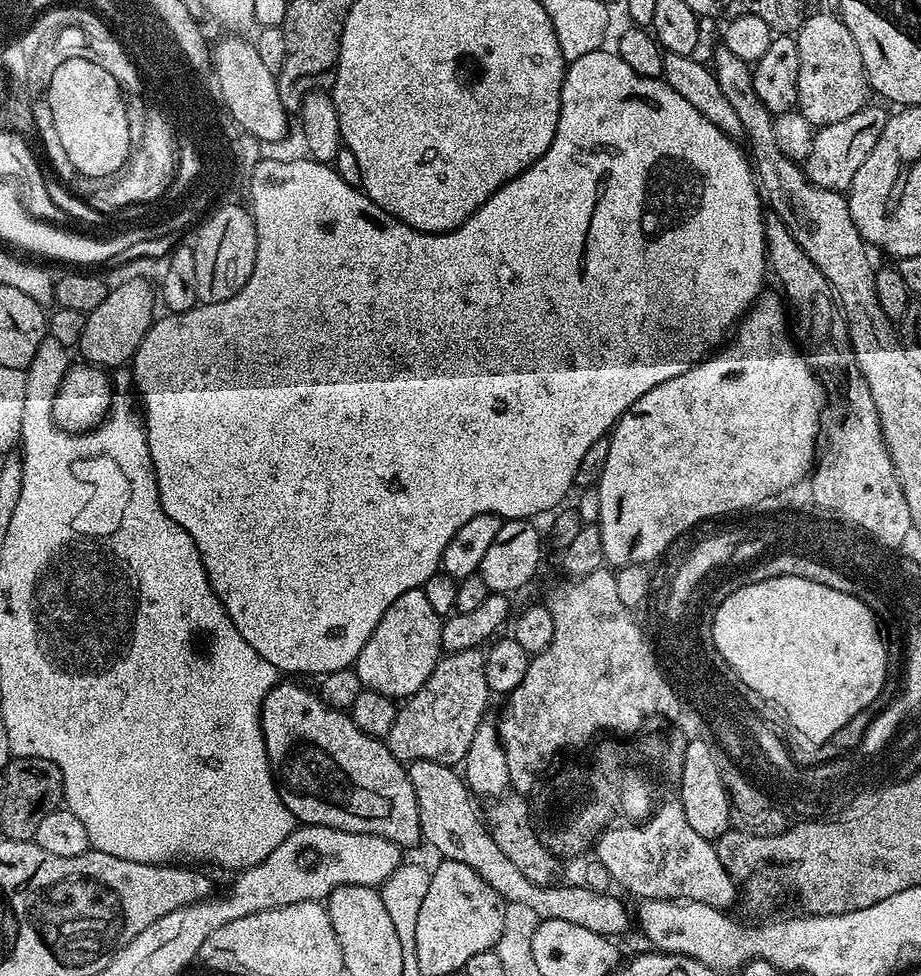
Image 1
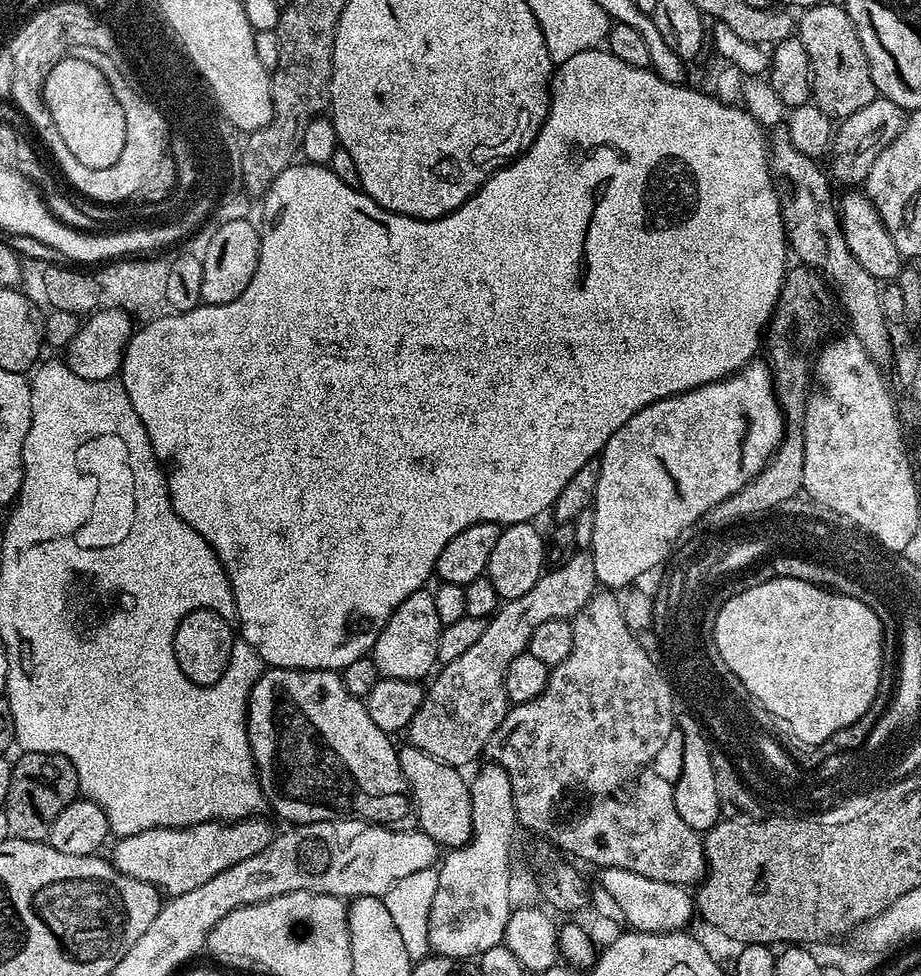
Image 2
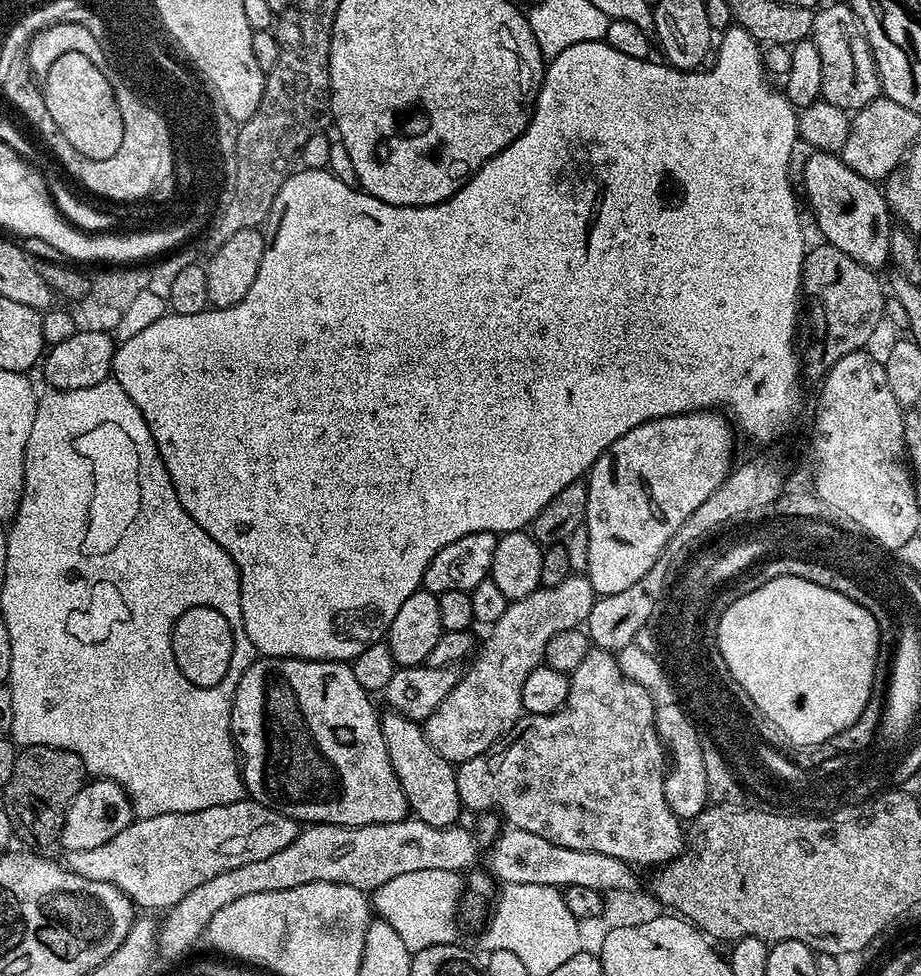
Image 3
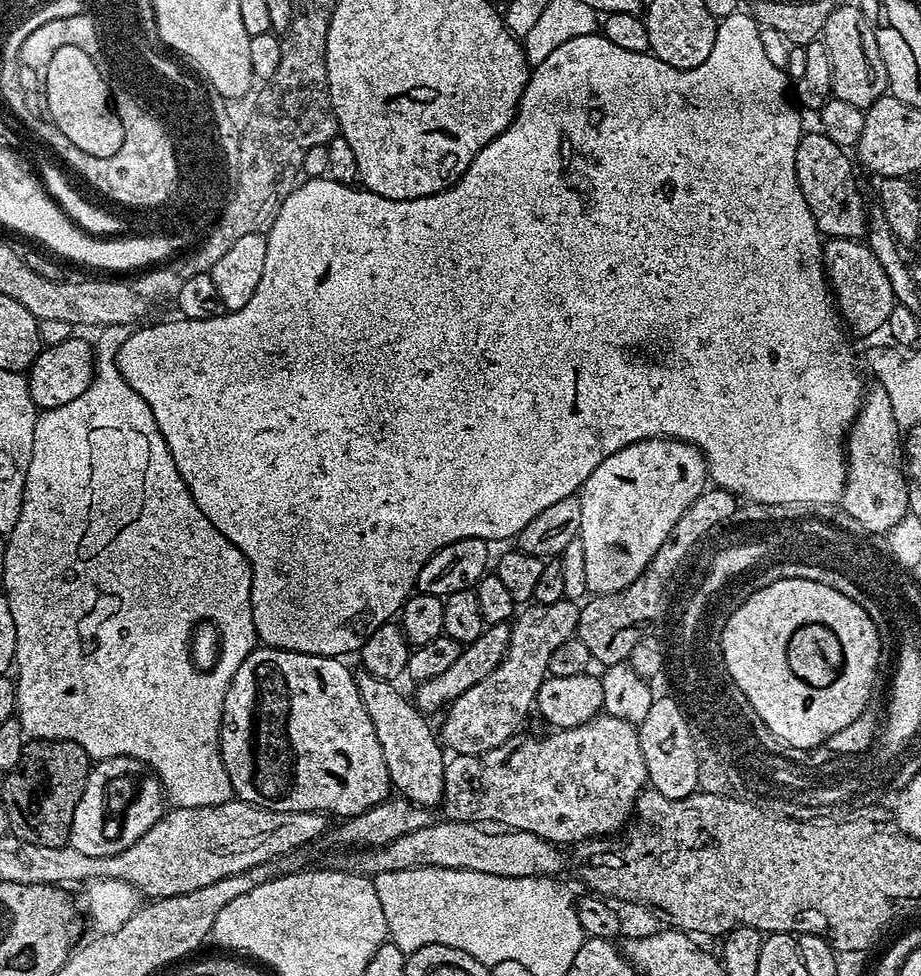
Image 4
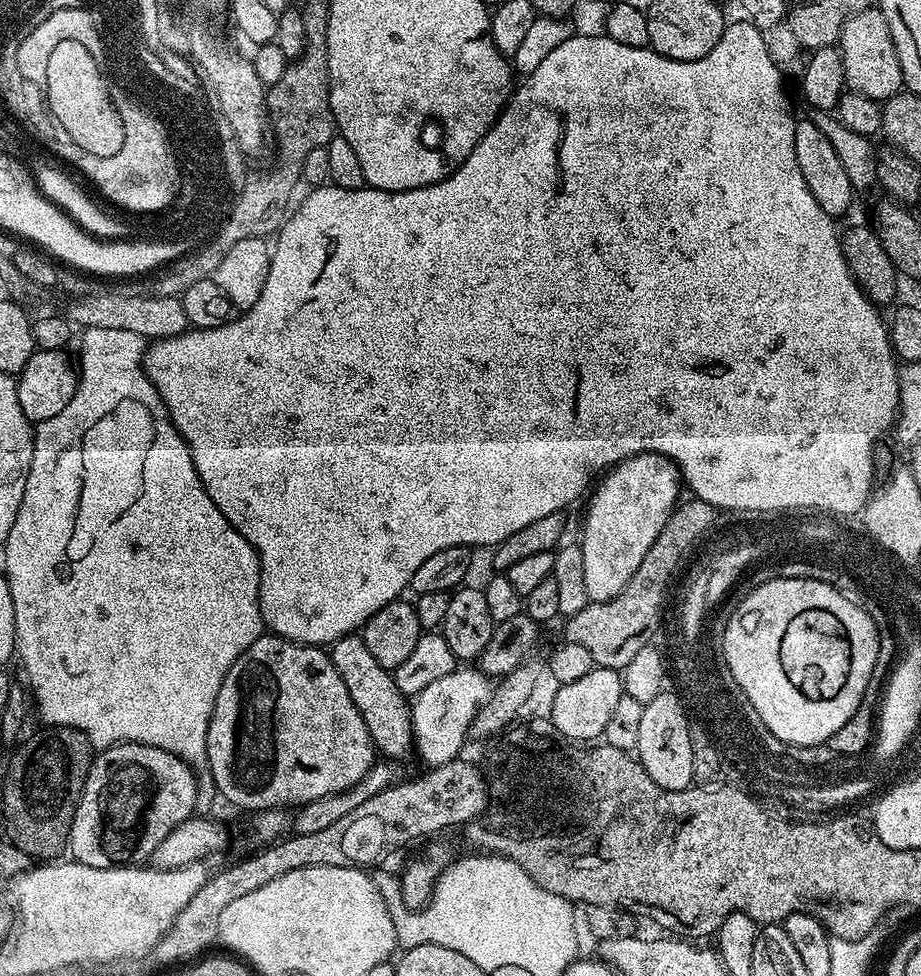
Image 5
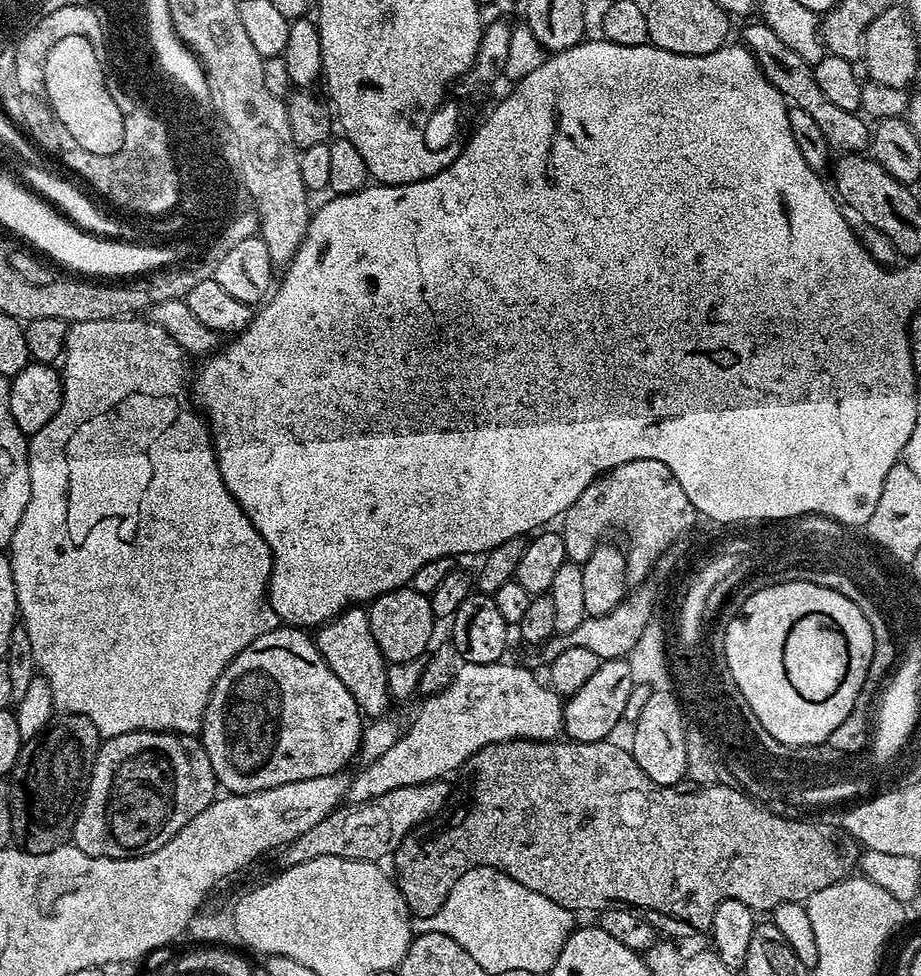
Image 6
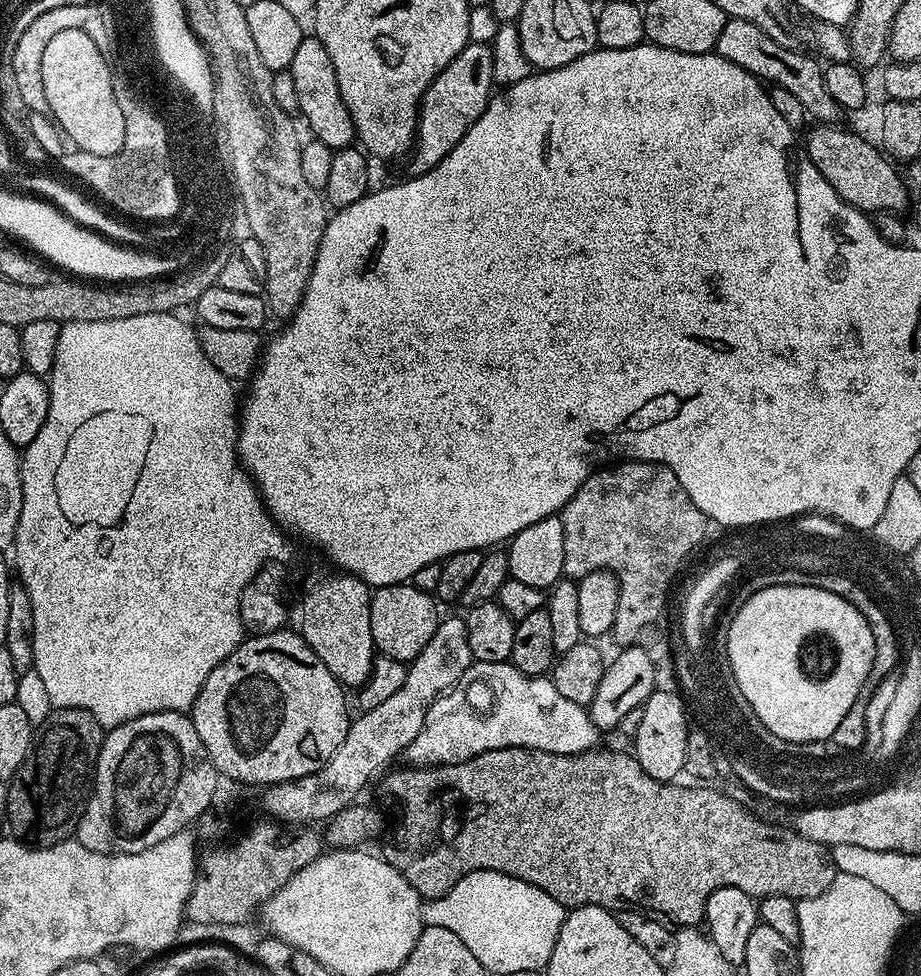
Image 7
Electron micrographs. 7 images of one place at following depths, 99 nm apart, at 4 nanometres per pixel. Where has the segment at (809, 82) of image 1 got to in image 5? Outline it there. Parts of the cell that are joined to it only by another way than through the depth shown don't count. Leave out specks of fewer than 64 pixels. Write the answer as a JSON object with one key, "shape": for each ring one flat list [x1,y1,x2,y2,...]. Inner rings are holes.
{"shape":[[873,6,851,16,842,26,838,47,844,67,844,82,851,91,883,102,898,95,904,88,904,75,900,69,898,54,886,26,886,18,879,7]]}

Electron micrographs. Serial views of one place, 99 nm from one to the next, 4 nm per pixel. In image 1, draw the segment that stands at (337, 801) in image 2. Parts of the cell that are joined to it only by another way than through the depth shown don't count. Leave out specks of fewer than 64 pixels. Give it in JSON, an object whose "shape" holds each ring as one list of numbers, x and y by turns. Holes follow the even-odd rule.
{"shape":[[278,682,270,690,270,694,266,694,264,705,260,711,260,725,266,742,268,761,272,767,272,774,276,778,276,787,280,789,282,802,286,802,286,810,290,810,290,814,294,814,294,818,301,825,317,824,318,826,330,826,331,828,357,832,358,834,374,834,394,842,401,850,408,850,408,848,414,847,416,843,419,845,422,837,418,823,418,802,414,798,414,786,408,777,407,767,401,761,396,760,394,754,390,754,387,743,383,739,366,734,362,728,354,724,347,711,331,708,324,701,323,695,319,691,311,692,310,689,303,688,300,684,284,683]]}

